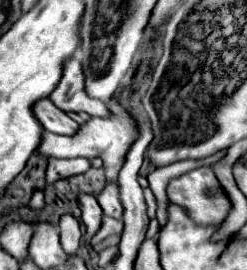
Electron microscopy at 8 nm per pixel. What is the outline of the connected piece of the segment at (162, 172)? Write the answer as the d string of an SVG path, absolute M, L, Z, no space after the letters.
M219 150L207 158L201 158L201 160L183 160L183 162L175 162L175 164L169 164L169 166L163 166L163 168L155 168L147 180L149 180L149 186L151 190L155 192L157 196L157 202L159 202L159 210L157 210L157 218L159 218L159 224L163 226L167 222L167 198L165 198L165 188L169 184L171 178L183 174L183 172L189 172L193 168L199 168L199 166L211 166L215 162L219 162L223 156L227 154L227 150Z

